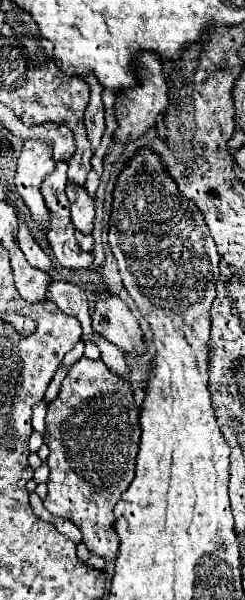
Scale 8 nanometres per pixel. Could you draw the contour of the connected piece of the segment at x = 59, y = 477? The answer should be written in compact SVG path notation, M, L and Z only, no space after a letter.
M77 361L61 391L47 411L49 431L49 459L51 469L47 487L49 495L43 501L51 515L73 521L81 533L87 549L105 561L115 559L119 537L111 529L115 517L113 507L121 493L129 487L135 473L135 457L141 439L139 411L133 401L131 385L113 375L103 361Z

